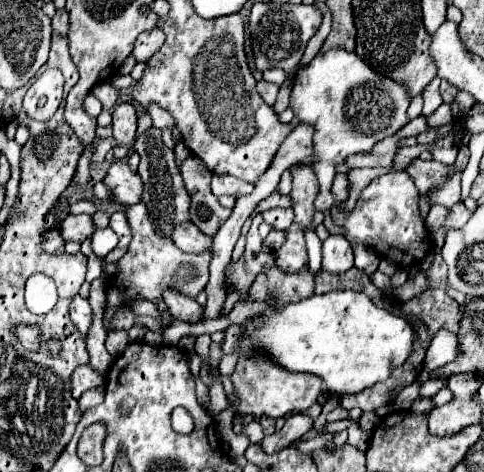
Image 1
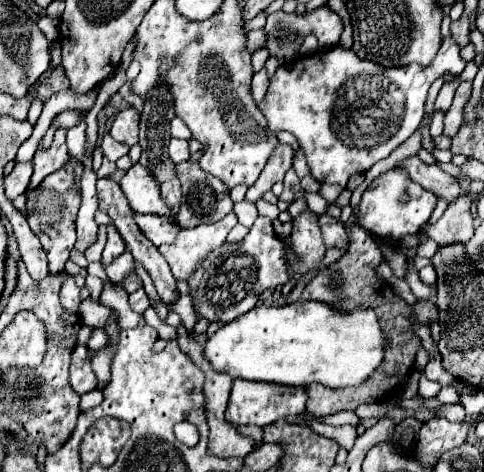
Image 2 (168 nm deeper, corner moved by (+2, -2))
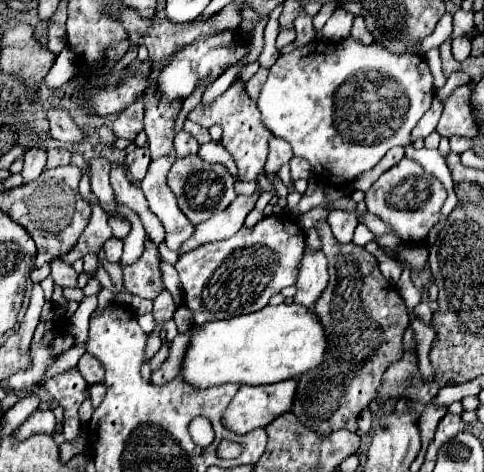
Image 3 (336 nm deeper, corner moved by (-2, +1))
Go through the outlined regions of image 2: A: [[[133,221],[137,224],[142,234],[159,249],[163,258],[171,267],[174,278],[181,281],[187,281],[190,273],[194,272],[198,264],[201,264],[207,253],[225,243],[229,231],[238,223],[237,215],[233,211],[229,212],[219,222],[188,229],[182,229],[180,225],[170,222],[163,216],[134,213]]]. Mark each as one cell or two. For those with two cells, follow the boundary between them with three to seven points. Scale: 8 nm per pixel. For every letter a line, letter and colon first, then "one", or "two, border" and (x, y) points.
A: two, border (181, 228), (171, 243), (163, 243), (158, 248)

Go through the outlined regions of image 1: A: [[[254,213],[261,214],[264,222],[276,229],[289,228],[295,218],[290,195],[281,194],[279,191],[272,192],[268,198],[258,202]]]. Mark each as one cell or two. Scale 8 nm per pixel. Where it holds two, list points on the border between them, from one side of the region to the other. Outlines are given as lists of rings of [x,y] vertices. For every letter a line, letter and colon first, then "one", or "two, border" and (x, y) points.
A: two, border (291, 207), (267, 208), (261, 214)

